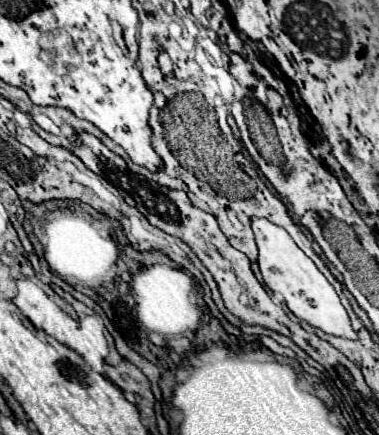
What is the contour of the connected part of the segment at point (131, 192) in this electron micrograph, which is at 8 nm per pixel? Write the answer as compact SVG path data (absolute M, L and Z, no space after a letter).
M32 124L34 130L50 144L54 146L64 146L68 148L74 156L78 156L82 160L82 164L100 174L102 178L106 178L112 186L116 186L120 190L120 194L124 196L126 204L138 208L152 226L160 228L162 232L170 234L170 236L176 236L180 238L184 244L188 244L192 248L192 252L202 260L202 264L208 268L208 272L214 276L216 284L218 284L218 290L222 294L222 300L226 304L226 308L236 316L240 318L244 324L248 326L264 326L264 328L270 328L278 334L284 334L288 336L296 346L300 346L308 356L312 356L316 362L320 362L326 370L334 370L336 366L344 366L348 368L348 372L356 378L360 378L360 372L358 368L354 368L354 364L340 352L336 350L332 344L328 344L326 340L318 338L314 332L306 332L300 324L292 322L284 308L282 306L276 306L274 300L270 298L270 294L262 288L262 284L256 280L252 268L250 268L250 260L246 254L242 254L240 250L236 250L234 246L230 246L230 242L226 240L226 236L220 232L218 228L218 222L212 214L206 214L194 206L190 206L190 202L186 202L186 194L182 192L176 192L176 190L166 190L164 186L158 186L156 182L150 182L146 178L140 178L140 176L134 176L130 174L126 162L116 156L112 150L108 150L96 136L90 136L86 132L80 134L82 138L82 144L76 146L72 140L68 138L60 138L60 136L54 136L50 132L44 132L40 126Z

